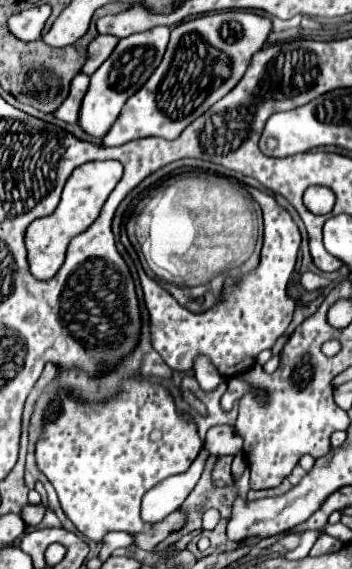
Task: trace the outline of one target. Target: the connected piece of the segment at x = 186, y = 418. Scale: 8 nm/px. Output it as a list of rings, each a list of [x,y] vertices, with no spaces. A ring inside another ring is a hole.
[[[130,377],[122,381],[120,391],[106,401],[92,403],[72,397],[66,387],[62,387],[60,401],[60,411],[42,421],[42,433],[36,443],[36,467],[56,489],[62,509],[66,517],[76,525],[76,529],[92,541],[102,541],[102,537],[110,531],[126,531],[134,537],[134,545],[144,551],[152,551],[170,533],[180,530],[186,523],[186,515],[179,510],[155,525],[144,523],[140,517],[140,501],[144,493],[166,477],[188,471],[204,445],[198,435],[194,417],[176,409],[170,391],[162,383]]]

